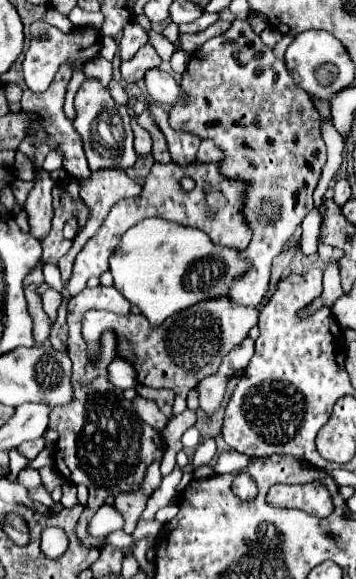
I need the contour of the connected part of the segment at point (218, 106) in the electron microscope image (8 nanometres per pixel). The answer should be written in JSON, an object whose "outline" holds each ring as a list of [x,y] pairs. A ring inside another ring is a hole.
{"outline":[[[235,19],[225,33],[209,39],[197,53],[191,55],[181,85],[189,87],[193,103],[189,103],[189,107],[177,105],[169,111],[169,127],[175,131],[193,133],[199,139],[211,139],[223,151],[223,159],[219,161],[221,175],[227,179],[237,179],[245,185],[241,213],[253,231],[253,239],[249,247],[241,251],[241,257],[249,259],[253,265],[247,273],[231,283],[229,297],[237,303],[255,307],[263,303],[269,287],[273,257],[283,251],[305,215],[313,209],[313,191],[327,161],[327,147],[319,133],[319,113],[311,97],[299,87],[293,87],[293,79],[289,79],[289,71],[283,65],[285,63],[273,55],[273,49],[267,47],[251,29],[247,19]]]}

